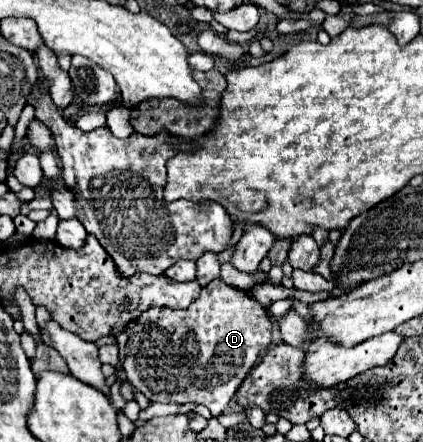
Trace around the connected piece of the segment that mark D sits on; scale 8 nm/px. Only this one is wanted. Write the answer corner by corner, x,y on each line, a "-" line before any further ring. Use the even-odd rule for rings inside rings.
211,281
201,289
201,295
187,309
159,309
153,307
141,313
139,319
127,325
129,335
125,345
127,381
141,391
149,401
159,403
197,403
205,405
213,417
219,417
227,403
233,399
237,387
247,373
257,365
261,353
271,345
271,317
247,291
225,285
223,281

